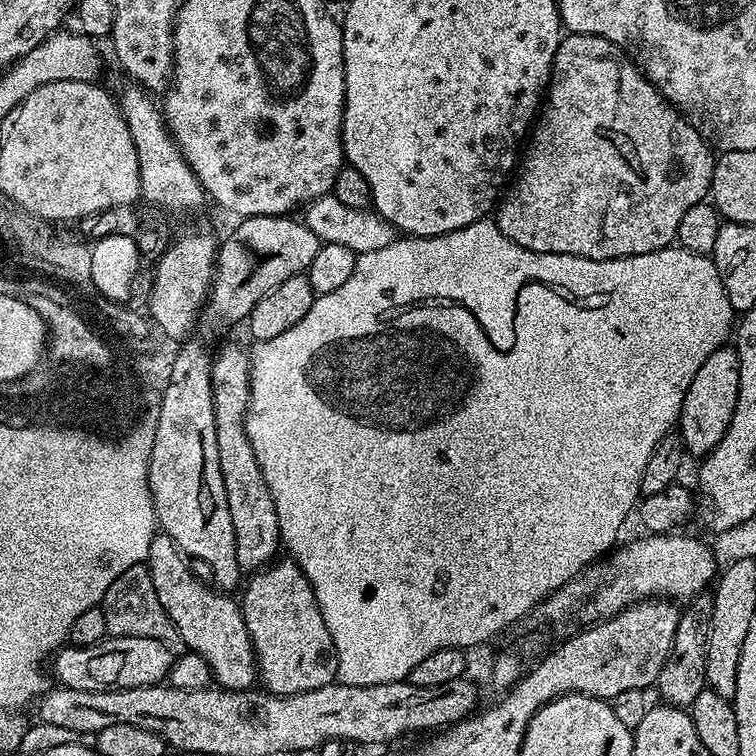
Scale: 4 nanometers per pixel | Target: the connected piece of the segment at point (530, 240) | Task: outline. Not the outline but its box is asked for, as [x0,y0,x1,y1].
[494,32,714,260]

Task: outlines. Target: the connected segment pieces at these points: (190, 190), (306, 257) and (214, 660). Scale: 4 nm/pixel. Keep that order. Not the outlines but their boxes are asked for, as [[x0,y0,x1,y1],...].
[[118,82,206,208],[206,216,321,324],[146,532,258,692]]

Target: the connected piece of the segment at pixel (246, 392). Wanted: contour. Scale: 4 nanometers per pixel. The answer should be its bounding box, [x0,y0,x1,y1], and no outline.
[212,344,282,574]

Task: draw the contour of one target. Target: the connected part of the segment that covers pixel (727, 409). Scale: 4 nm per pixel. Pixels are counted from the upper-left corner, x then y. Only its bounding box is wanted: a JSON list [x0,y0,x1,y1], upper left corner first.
[678,346,740,458]

